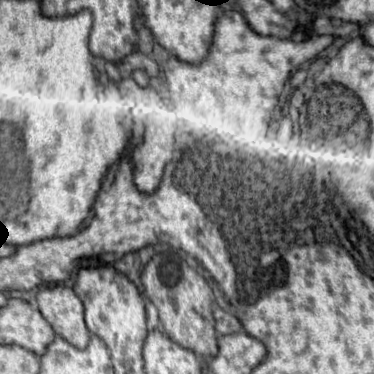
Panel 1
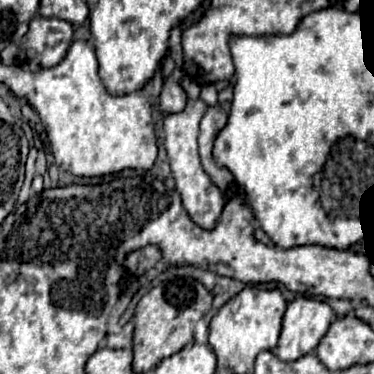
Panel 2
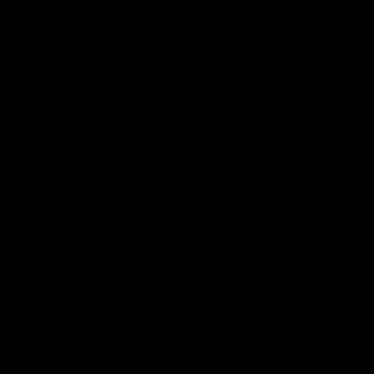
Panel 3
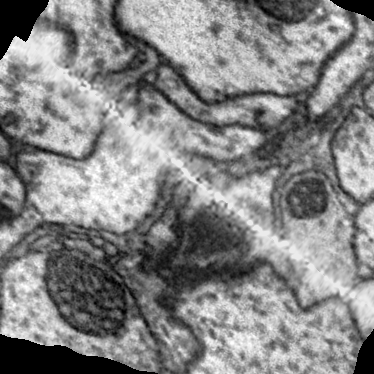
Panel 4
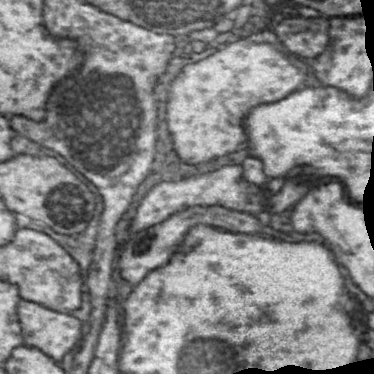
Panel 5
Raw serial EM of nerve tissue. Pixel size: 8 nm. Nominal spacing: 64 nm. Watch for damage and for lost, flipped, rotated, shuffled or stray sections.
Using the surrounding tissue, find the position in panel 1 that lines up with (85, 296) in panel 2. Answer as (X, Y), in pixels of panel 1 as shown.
(257, 280)

